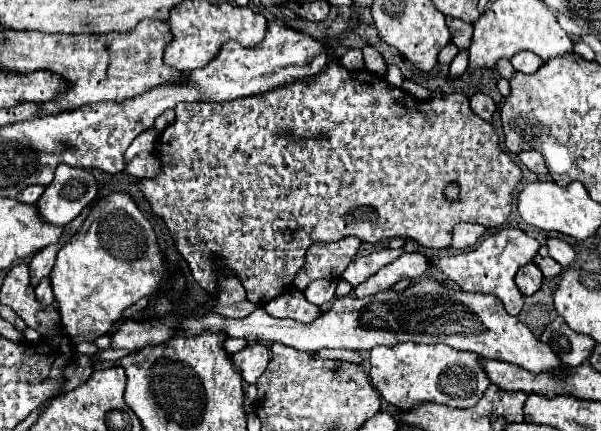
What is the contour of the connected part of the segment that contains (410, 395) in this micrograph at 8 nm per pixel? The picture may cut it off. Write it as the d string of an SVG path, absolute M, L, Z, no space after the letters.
M401 343L395 347L371 349L371 381L377 391L401 409L411 409L421 401L443 403L447 407L473 407L491 385L485 371L479 365L477 355L469 351L457 351L445 345L417 345Z

